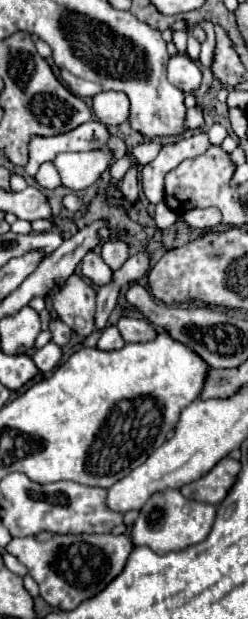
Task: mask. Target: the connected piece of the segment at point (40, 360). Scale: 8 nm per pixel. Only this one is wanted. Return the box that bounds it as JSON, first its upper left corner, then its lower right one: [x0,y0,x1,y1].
[32,342,62,374]

